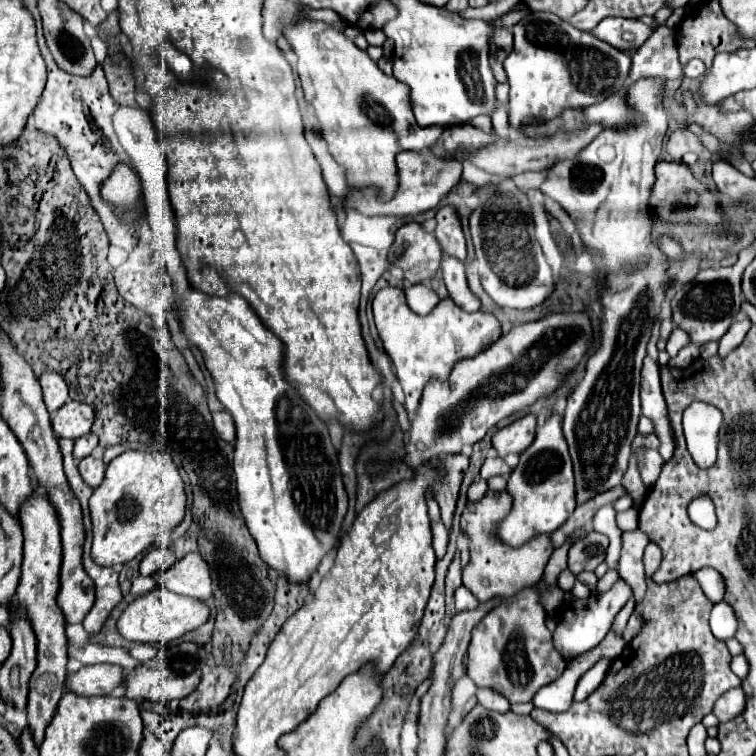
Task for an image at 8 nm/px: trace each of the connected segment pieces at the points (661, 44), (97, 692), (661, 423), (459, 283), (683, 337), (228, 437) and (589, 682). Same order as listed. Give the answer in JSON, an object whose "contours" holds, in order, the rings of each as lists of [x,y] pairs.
{"contours":[[[[659,26],[651,38],[633,54],[629,78],[637,82],[641,78],[683,78],[683,70],[677,60],[675,32],[667,26]]],[[[113,664],[81,666],[75,674],[67,676],[67,686],[77,696],[103,696],[121,686],[123,672]]],[[[645,358],[641,368],[641,408],[643,414],[649,416],[655,424],[655,434],[661,440],[659,454],[667,462],[673,456],[675,444],[671,436],[671,426],[667,426],[665,400],[661,394],[661,366],[653,358]]],[[[445,254],[441,260],[441,272],[443,272],[443,280],[447,284],[447,290],[449,290],[449,296],[453,298],[453,302],[467,312],[477,312],[481,304],[467,286],[463,262]]],[[[675,328],[675,330],[671,332],[671,336],[669,336],[669,342],[667,342],[667,348],[665,348],[665,350],[671,354],[671,358],[675,358],[677,352],[679,352],[687,342],[689,342],[689,336],[687,336],[683,330]]],[[[213,412],[213,426],[221,440],[233,442],[235,440],[235,424],[229,412]]],[[[599,660],[591,670],[587,670],[587,672],[583,674],[583,678],[579,680],[577,690],[575,690],[575,700],[577,700],[577,702],[579,702],[579,700],[585,700],[585,698],[601,684],[603,676],[607,674],[609,664],[611,664],[611,660]]]]}

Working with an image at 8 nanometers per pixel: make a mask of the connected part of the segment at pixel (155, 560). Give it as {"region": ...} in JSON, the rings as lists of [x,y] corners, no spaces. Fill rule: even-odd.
{"region":[[[153,548],[141,560],[141,576],[155,576],[155,572],[161,572],[171,564],[175,564],[175,554],[171,550]]]}

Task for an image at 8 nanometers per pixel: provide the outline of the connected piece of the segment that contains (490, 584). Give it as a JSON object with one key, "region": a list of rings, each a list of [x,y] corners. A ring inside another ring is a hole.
{"region":[[[488,491],[483,500],[475,504],[467,502],[467,508],[463,510],[463,516],[461,516],[461,528],[467,530],[471,538],[469,542],[471,560],[463,568],[463,586],[467,586],[479,602],[487,602],[491,598],[511,598],[519,590],[531,588],[533,584],[537,584],[553,552],[553,544],[547,534],[539,534],[519,548],[511,548],[497,538],[495,528],[499,520],[507,516],[509,508],[512,508],[511,502],[512,497],[506,491],[498,493],[497,498],[496,495],[491,497],[491,491]]]}

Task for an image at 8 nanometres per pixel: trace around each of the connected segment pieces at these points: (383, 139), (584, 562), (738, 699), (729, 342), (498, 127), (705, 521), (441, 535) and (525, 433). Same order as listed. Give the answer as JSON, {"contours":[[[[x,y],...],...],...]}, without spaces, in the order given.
{"contours":[[[[301,16],[299,20],[283,24],[281,32],[287,38],[289,46],[293,48],[293,52],[297,54],[297,74],[301,80],[305,100],[315,108],[317,120],[321,124],[321,138],[327,142],[333,158],[341,166],[345,166],[347,182],[355,184],[355,186],[375,184],[381,188],[383,200],[387,200],[397,188],[395,156],[403,150],[427,152],[429,146],[454,125],[419,126],[413,116],[409,88],[405,84],[401,84],[399,80],[395,80],[393,76],[383,74],[379,70],[377,62],[373,62],[367,52],[359,50],[353,42],[349,42],[349,38],[335,26],[325,24],[321,20],[313,20],[309,16]]],[[[591,532],[587,538],[575,542],[569,550],[569,570],[571,574],[581,574],[583,570],[595,570],[597,564],[605,560],[609,538],[599,532]]],[[[735,688],[731,692],[725,692],[717,702],[713,712],[717,714],[719,720],[731,720],[735,716],[739,716],[739,712],[743,712],[745,708],[745,696],[741,688]]],[[[749,320],[733,322],[731,328],[727,330],[727,334],[719,340],[719,356],[727,356],[731,350],[735,350],[743,342],[743,338],[745,338],[745,334],[747,334],[749,328],[751,328]]],[[[497,106],[495,112],[491,114],[493,120],[493,128],[495,132],[499,132],[503,138],[509,136],[509,118],[507,118],[507,110],[503,106]]],[[[697,498],[689,504],[689,518],[697,526],[709,530],[715,526],[715,506],[707,498]]],[[[447,530],[433,532],[433,548],[435,548],[439,560],[441,560],[443,554],[447,552],[447,544],[449,544],[449,532],[447,532]]],[[[527,414],[513,424],[501,428],[493,436],[493,448],[497,450],[498,457],[515,456],[527,450],[527,446],[535,438],[535,416]]]]}

